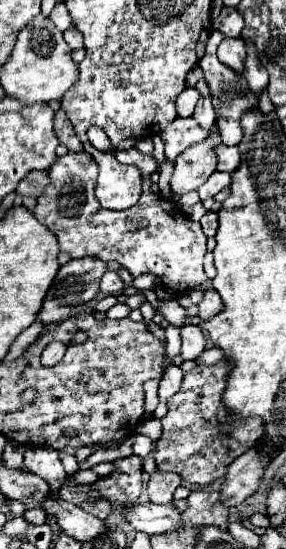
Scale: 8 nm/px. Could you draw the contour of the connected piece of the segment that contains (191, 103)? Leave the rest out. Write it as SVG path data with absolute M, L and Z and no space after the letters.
M186 87L186 91L178 97L178 117L190 117L194 107L196 107L196 101L198 101L198 91L192 89L192 87Z

